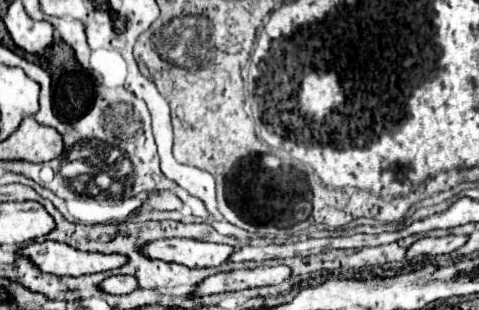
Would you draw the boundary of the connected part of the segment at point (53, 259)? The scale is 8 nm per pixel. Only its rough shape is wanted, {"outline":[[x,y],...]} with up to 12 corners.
{"outline":[[57,241],[17,253],[41,273],[93,275],[127,263],[123,255],[83,253]]}

